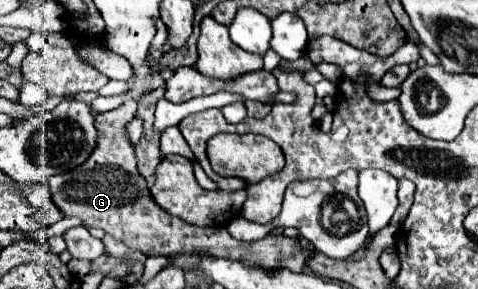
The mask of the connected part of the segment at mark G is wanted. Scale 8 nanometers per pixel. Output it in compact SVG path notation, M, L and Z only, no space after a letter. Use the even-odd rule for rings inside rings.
M128 99L118 109L108 113L96 113L94 125L98 131L96 147L84 165L66 171L64 175L54 175L48 179L48 189L52 199L62 215L74 215L82 221L84 227L112 229L112 237L122 241L126 247L138 249L144 255L172 255L172 253L190 253L190 251L208 251L216 257L240 259L244 263L256 263L264 269L288 267L290 271L300 273L306 259L312 255L310 249L304 249L298 239L286 235L268 233L260 241L238 241L224 227L192 227L174 215L168 215L162 207L156 207L156 201L150 197L146 179L138 171L134 145L126 137L126 125L136 115L136 101Z

